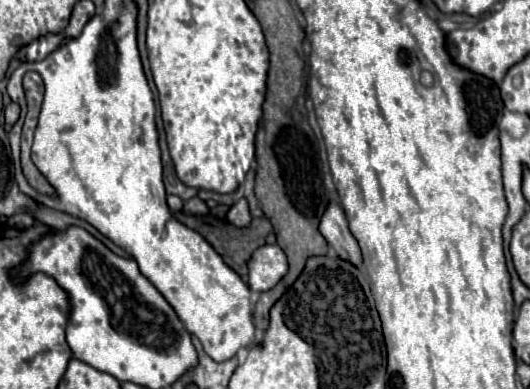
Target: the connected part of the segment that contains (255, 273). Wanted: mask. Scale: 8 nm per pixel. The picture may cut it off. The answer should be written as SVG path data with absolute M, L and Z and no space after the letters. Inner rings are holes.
M263 245L249 259L249 287L265 293L275 287L287 273L287 257L279 245Z

